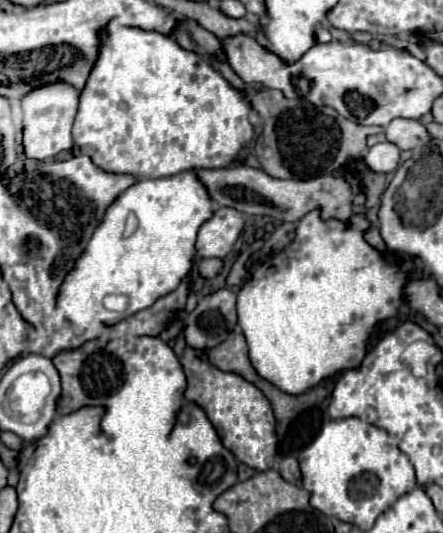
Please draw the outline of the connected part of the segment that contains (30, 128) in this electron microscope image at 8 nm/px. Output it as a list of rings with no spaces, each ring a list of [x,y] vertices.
[[[56,80],[52,84],[38,86],[24,96],[22,99],[22,108],[24,108],[22,134],[24,134],[24,152],[28,158],[50,159],[58,152],[74,146],[72,124],[74,124],[74,118],[78,112],[78,98],[80,98],[80,92],[64,80]]]

